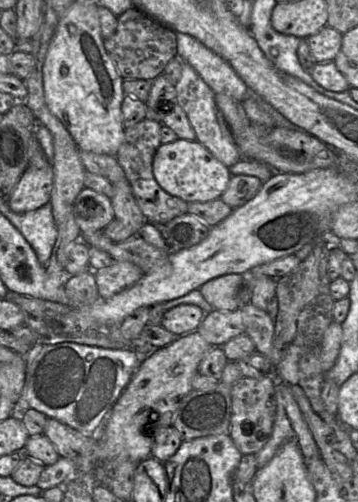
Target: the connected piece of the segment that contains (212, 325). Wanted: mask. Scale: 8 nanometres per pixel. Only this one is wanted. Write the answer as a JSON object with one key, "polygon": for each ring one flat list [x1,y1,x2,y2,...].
{"polygon":[[239,309,235,311,213,310,202,320,197,331,211,346,223,346,229,340,245,332,242,313]]}

